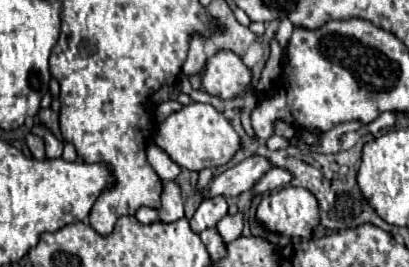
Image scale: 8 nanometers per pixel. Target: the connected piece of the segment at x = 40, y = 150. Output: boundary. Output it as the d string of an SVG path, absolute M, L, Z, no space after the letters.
M28 134L28 136L26 136L26 144L28 144L28 148L30 148L30 152L32 152L34 158L38 158L38 160L46 160L44 142L42 142L40 136L36 136L36 134Z

